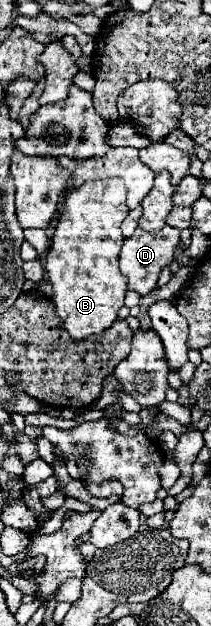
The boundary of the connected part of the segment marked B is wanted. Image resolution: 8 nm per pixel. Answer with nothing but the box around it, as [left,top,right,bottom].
[43,178,129,340]

